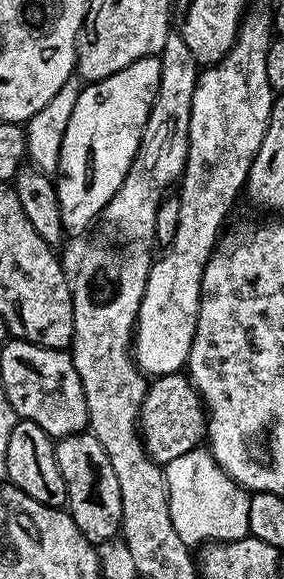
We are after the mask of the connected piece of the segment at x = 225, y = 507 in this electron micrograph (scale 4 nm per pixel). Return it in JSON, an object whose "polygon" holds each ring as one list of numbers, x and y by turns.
{"polygon":[[197,447,186,451,186,455,178,455,178,459,163,466,163,471,168,484,170,515,176,521,176,530,184,545,200,547,205,544,206,539,235,539,249,536,249,490,243,489,212,458,207,448]]}

